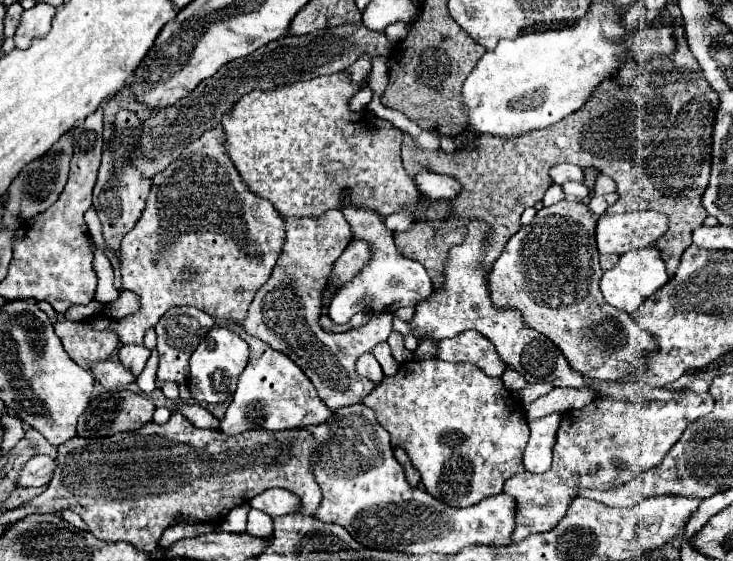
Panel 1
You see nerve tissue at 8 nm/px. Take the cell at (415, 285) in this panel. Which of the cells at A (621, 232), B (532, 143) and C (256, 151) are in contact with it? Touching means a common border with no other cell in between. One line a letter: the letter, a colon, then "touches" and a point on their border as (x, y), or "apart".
A: apart
B: touches (413, 259)
C: touches (366, 208)

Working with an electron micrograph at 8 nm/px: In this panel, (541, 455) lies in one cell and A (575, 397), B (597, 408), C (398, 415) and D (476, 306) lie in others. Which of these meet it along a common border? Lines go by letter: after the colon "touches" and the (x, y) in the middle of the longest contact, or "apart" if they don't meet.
A: touches (544, 416)
B: touches (552, 451)
C: touches (526, 445)
D: apart

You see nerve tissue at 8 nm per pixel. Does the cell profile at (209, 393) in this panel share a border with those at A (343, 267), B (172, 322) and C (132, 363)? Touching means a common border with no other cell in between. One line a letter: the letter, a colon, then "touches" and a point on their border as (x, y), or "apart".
A: apart
B: touches (194, 351)
C: apart

